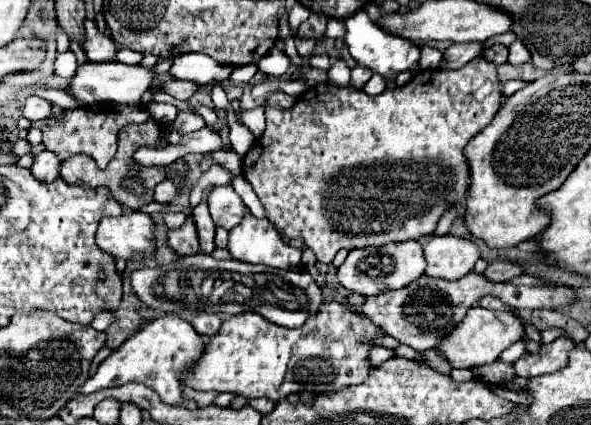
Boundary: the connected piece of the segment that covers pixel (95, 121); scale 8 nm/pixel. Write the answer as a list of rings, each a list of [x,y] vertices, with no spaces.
[[[93,104],[77,110],[65,110],[65,118],[55,128],[43,128],[43,144],[47,150],[57,152],[61,160],[67,160],[75,154],[89,154],[97,160],[99,168],[107,168],[115,158],[117,136],[121,128],[135,122],[145,122],[149,118],[143,106],[121,106],[121,104]]]

